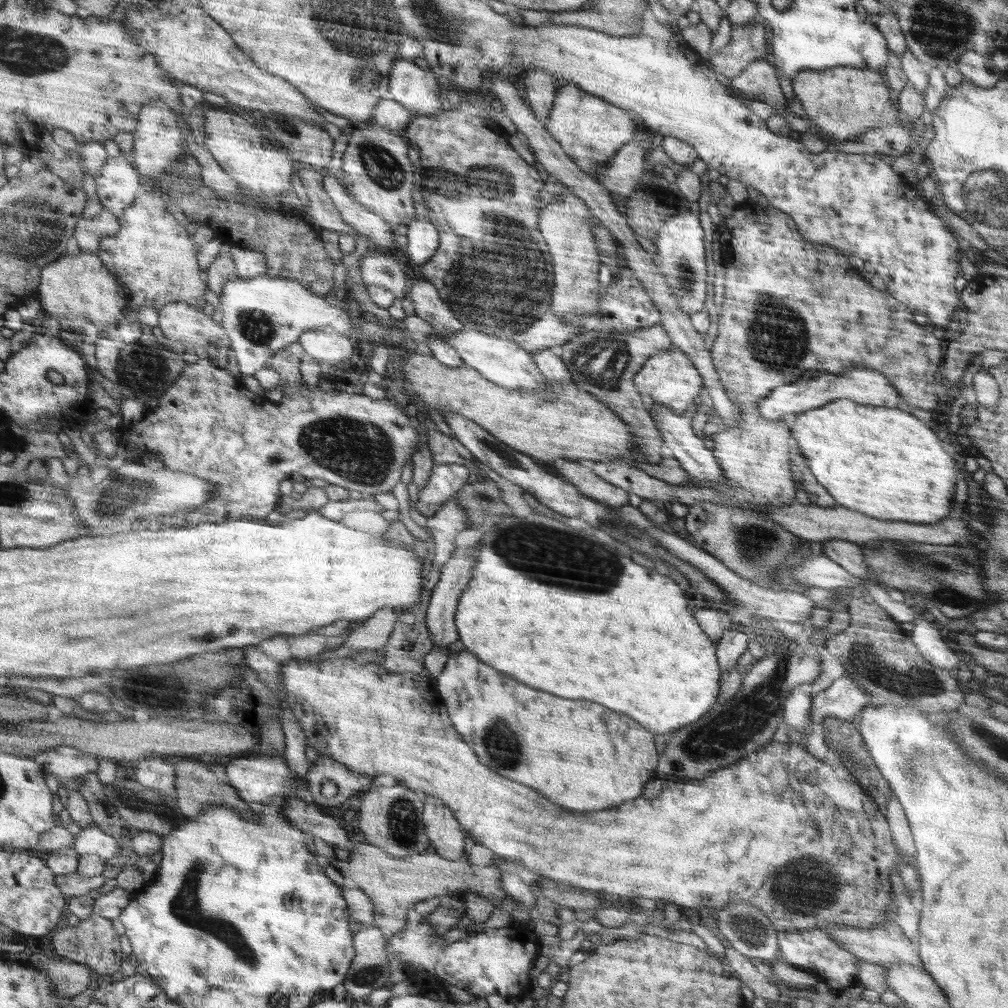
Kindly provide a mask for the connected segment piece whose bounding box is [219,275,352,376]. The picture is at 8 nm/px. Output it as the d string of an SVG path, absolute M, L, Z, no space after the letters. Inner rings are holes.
M268 275L254 276L254 278L236 278L228 280L224 284L224 294L219 296L222 304L223 325L226 327L227 334L232 340L232 349L236 353L238 366L241 374L254 376L256 372L262 370L264 365L282 349L294 345L298 341L302 332L322 327L332 327L338 332L350 335L352 325L347 310L340 303L330 305L324 296L316 295L297 280L290 278L273 278Z

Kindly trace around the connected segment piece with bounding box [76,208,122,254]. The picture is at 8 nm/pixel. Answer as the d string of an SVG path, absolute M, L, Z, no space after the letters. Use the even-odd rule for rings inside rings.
M106 208L92 220L84 216L76 229L80 248L99 254L101 242L108 237L116 236L120 232L121 225L121 218Z

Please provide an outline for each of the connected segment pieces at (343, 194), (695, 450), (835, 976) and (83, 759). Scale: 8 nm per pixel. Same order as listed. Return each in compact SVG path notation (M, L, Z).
M325 173L323 189L337 208L342 220L358 233L365 234L371 244L386 251L396 246L394 226L371 208L360 204L360 201L356 200L332 173Z
M645 399L648 414L652 418L655 426L661 434L663 444L666 445L672 454L675 456L680 466L690 474L697 481L708 480L712 481L727 481L723 476L722 469L715 459L713 449L707 449L704 446L703 439L698 437L692 432L692 420L693 416L691 412L687 412L683 415L672 413L669 408L666 408L659 402L653 402L653 400Z
M822 928L802 929L799 931L777 931L778 946L781 955L780 960L797 968L812 973L826 986L833 988L836 993L843 988L848 988L859 982L856 975L856 962L861 960L852 954L850 950L844 950L834 938Z
M69 746L50 749L41 759L44 773L55 775L61 781L97 773L102 762L102 757L98 755L84 753L83 750Z

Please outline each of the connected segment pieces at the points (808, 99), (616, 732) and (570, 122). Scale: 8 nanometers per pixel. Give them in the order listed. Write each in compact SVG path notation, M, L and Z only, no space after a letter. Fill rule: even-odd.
M833 67L822 70L804 69L792 79L795 97L802 103L803 109L816 126L819 126L824 134L846 142L856 136L864 134L871 128L878 128L884 108L890 100L890 92L882 82L882 76L874 70L854 70L854 67Z
M466 650L450 654L435 680L440 681L440 694L447 703L455 729L459 730L466 742L472 742L472 750L476 750L479 762L492 771L496 770L496 774L504 774L504 778L524 782L526 786L540 790L540 794L548 794L548 798L560 806L572 810L612 808L626 800L638 798L644 784L654 778L658 762L654 736L626 714L608 710L606 706L594 702L566 700L534 690L488 666Z
M572 83L562 84L550 109L546 130L560 143L561 149L587 174L593 174L614 156L614 153L632 140L638 126L623 108L607 99L584 92Z

